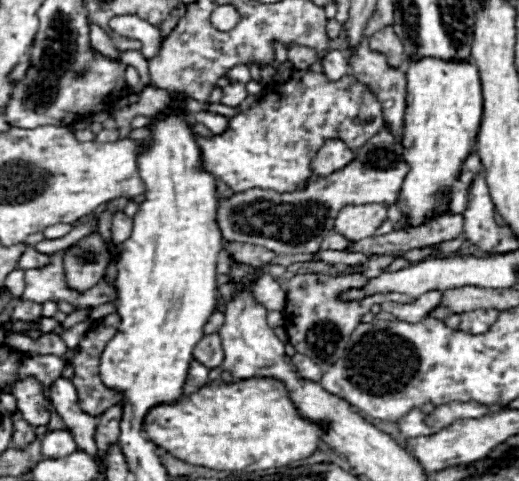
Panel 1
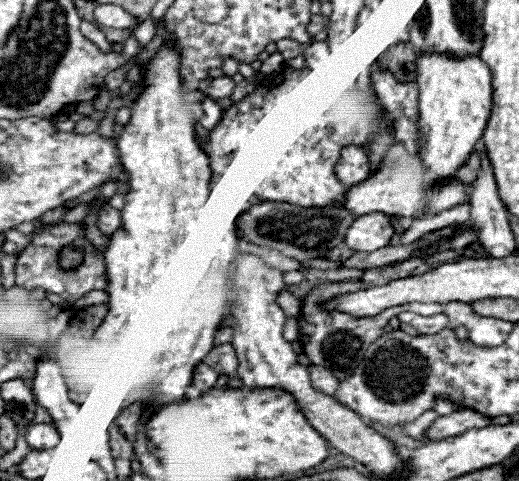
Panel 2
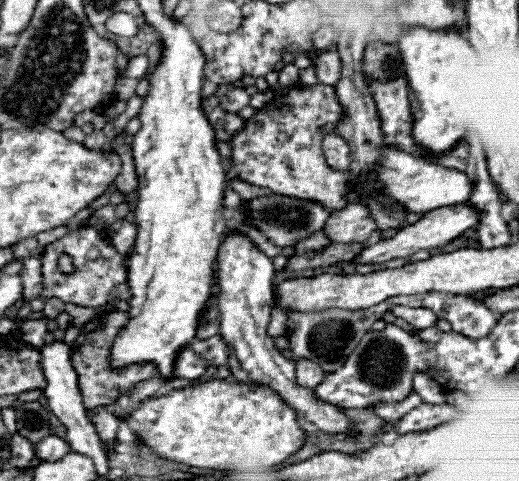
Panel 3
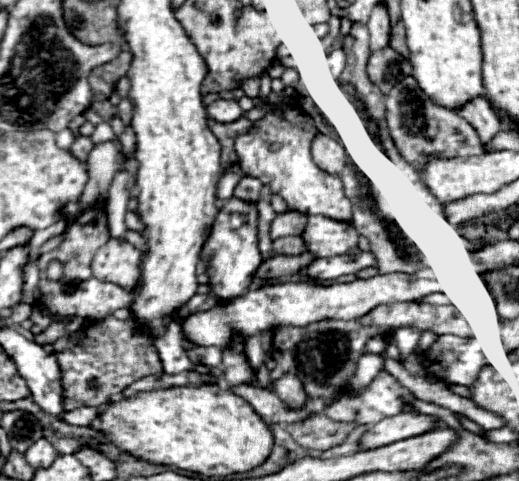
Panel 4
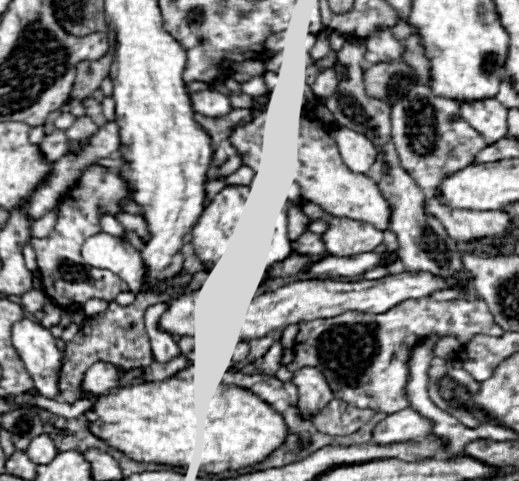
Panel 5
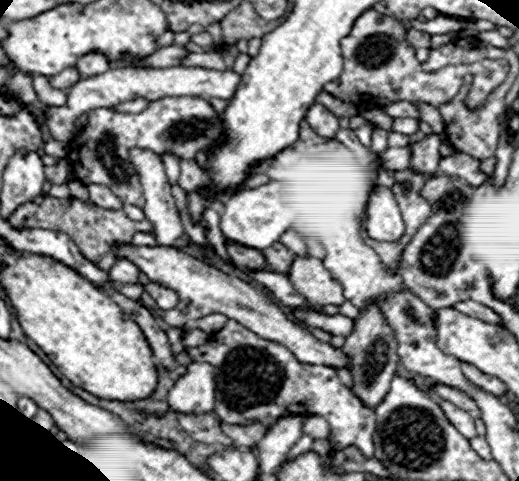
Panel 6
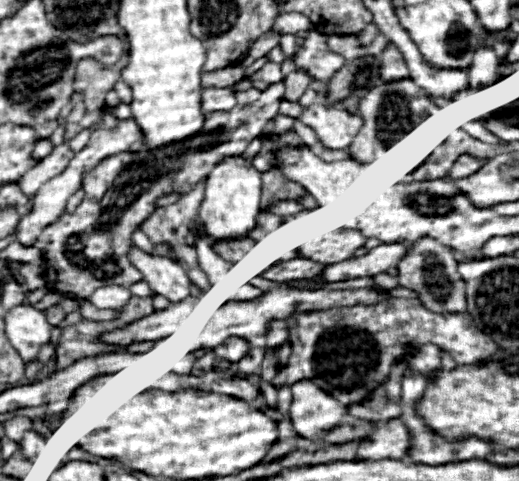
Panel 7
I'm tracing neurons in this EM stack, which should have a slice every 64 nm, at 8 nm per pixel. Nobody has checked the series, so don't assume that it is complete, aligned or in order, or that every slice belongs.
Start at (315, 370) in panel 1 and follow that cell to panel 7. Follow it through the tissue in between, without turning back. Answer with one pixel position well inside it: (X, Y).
(312, 413)

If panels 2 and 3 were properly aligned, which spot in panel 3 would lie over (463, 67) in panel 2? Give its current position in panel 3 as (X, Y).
(451, 59)

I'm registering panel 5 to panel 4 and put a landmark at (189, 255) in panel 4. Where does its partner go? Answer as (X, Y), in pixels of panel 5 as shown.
(179, 244)

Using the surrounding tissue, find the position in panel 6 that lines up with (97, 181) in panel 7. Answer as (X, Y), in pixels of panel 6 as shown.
(174, 103)

